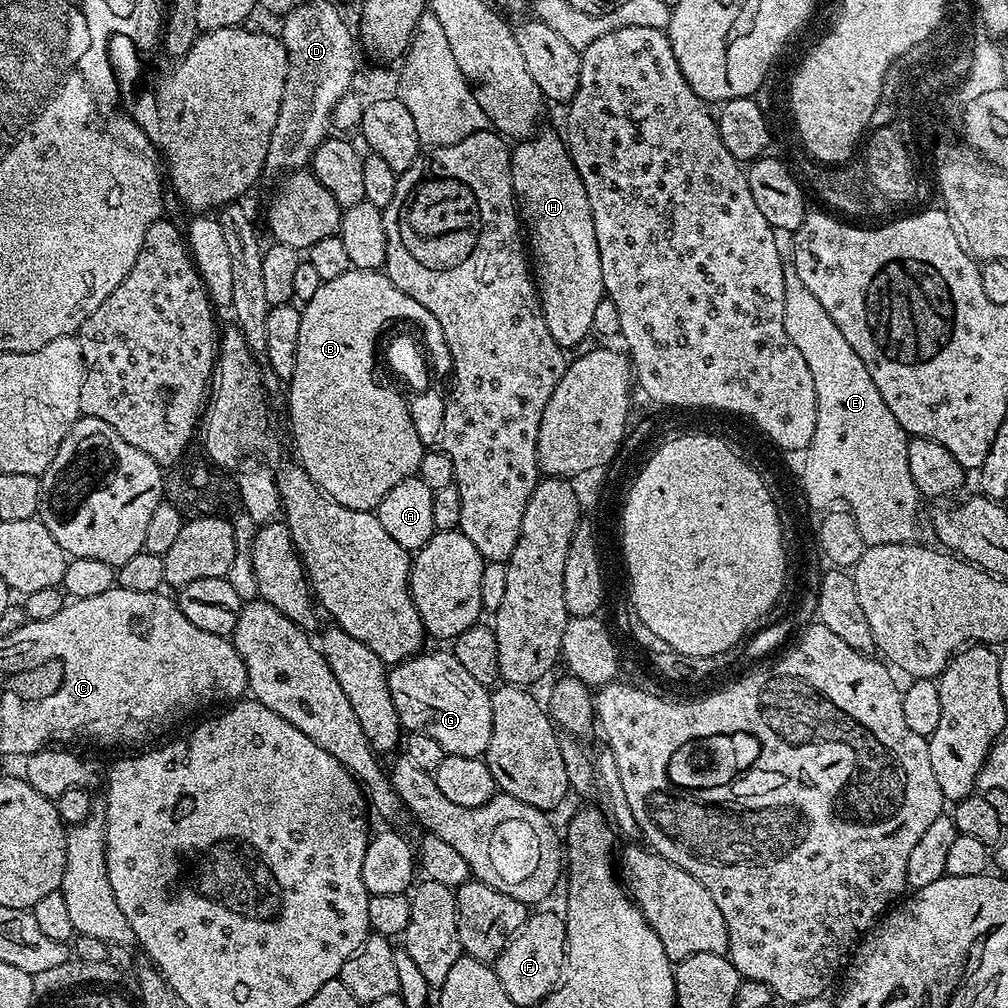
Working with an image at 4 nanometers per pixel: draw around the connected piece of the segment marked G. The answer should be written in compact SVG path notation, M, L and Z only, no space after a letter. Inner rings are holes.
M428 651L388 668L390 698L394 698L401 725L408 732L430 734L447 755L483 757L490 746L492 725L489 689L477 682L451 651Z

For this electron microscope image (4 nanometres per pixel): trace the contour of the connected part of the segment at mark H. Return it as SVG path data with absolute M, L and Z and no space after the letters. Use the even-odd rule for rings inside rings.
M542 132L535 138L519 141L515 145L516 148L511 149L512 189L516 195L523 227L528 235L526 244L534 261L534 283L538 289L540 309L546 318L546 330L550 330L554 342L558 342L561 348L571 350L575 344L589 339L594 310L598 302L605 299L602 266L598 258L598 238L594 238L590 198L586 198L586 186L574 166L572 155L568 153L568 145L561 137L559 140L554 133Z

